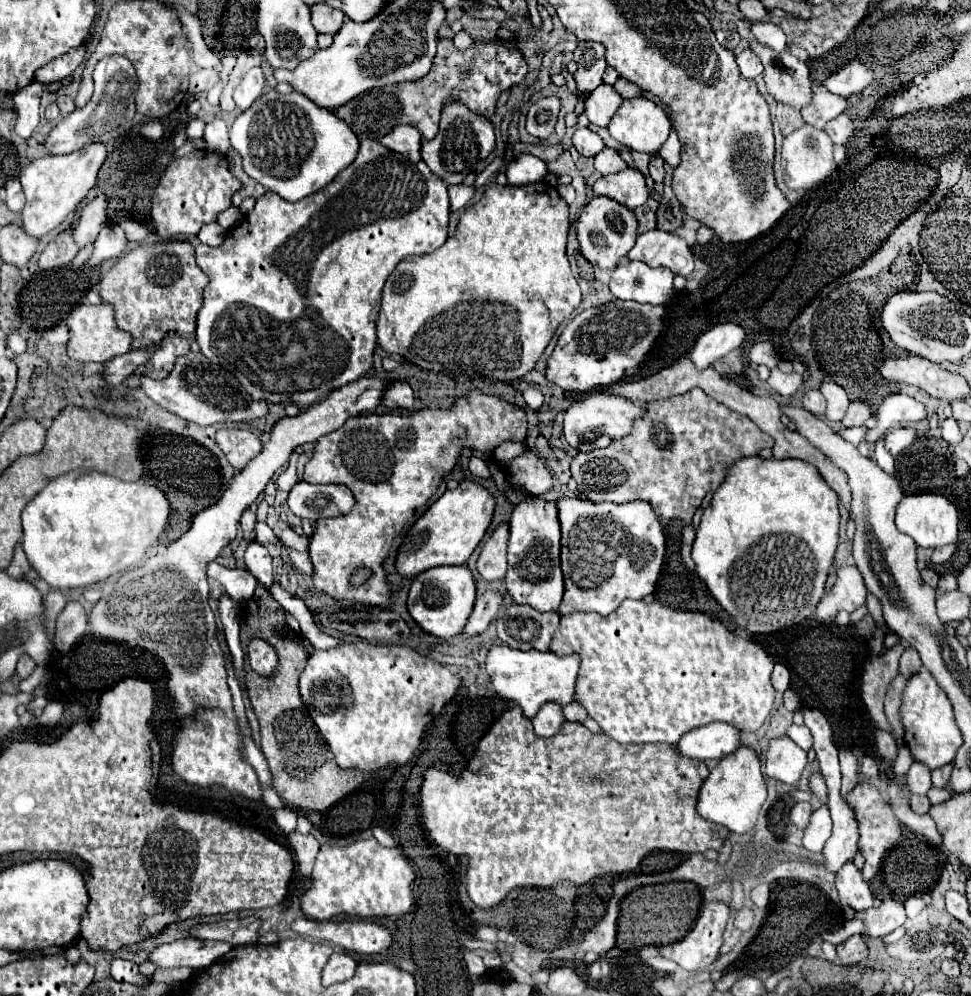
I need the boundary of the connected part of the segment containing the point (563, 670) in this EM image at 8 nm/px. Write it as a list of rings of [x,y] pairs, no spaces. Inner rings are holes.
[[[493,646],[487,654],[485,666],[497,694],[505,700],[519,704],[523,716],[533,718],[539,706],[545,702],[555,702],[561,706],[571,702],[571,694],[575,692],[579,658],[575,658],[575,654],[559,658],[557,654],[551,652],[537,652],[537,650],[521,652],[521,650],[511,650],[509,646]]]

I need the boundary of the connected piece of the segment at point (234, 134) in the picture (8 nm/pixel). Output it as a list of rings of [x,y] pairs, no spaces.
[[[275,90],[259,96],[251,108],[237,114],[229,130],[229,142],[231,150],[235,150],[243,160],[243,172],[289,202],[299,202],[301,198],[327,186],[341,170],[345,170],[355,160],[359,150],[359,138],[343,120],[335,118],[331,110],[313,106],[313,102],[303,94],[279,94]]]

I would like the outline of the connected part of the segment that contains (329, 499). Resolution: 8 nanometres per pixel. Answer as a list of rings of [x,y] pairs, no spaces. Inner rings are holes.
[[[297,482],[289,492],[287,504],[297,518],[333,518],[347,514],[353,508],[353,494],[347,486],[339,484],[315,486]]]

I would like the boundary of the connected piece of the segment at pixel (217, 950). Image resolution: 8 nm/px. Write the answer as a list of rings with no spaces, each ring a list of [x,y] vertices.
[[[183,938],[171,944],[159,946],[149,960],[153,960],[159,968],[173,968],[173,966],[189,966],[193,970],[203,970],[211,966],[215,960],[223,958],[233,946],[229,942],[217,940],[197,940],[197,938]]]

